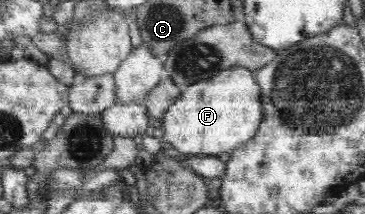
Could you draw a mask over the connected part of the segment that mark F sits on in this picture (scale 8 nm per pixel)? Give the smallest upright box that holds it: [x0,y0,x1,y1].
[157,66,262,156]

